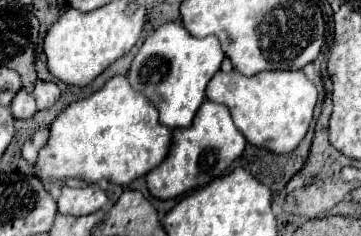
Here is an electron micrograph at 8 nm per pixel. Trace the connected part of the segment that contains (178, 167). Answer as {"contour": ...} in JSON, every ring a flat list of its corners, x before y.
{"contour":[[206,100,204,106,200,106,190,128,174,130,170,156,156,170,150,170,146,174,148,190,154,198,170,200,170,198,178,198,190,190,196,190,200,186,206,186,214,178,220,178,226,174,226,170,232,166,232,162,242,156,244,146,246,146,246,138,234,126,228,108]]}

